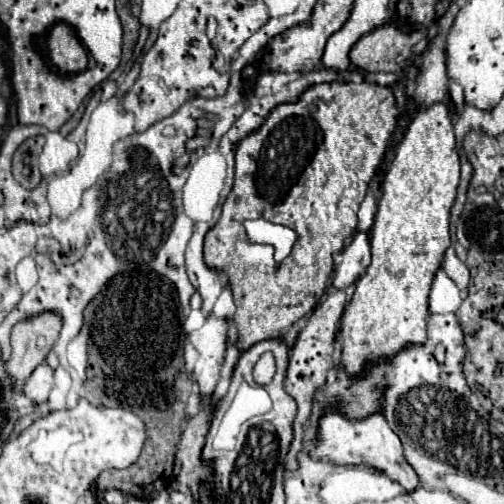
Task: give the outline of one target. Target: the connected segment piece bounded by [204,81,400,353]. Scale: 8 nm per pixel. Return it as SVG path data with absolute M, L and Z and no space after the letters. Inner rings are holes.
M364 81L360 85L356 83L324 83L324 85L314 85L310 87L298 103L286 103L286 105L278 105L270 115L268 119L264 121L264 125L248 135L246 139L240 141L238 145L238 151L236 151L236 179L234 179L234 187L222 207L222 215L216 223L214 229L208 231L206 235L206 243L204 243L204 263L210 267L210 269L216 269L216 271L222 271L226 273L228 277L228 285L232 287L232 295L234 295L234 303L236 303L236 313L232 317L236 329L238 329L238 339L236 339L236 347L238 351L246 351L246 347L252 347L254 343L262 341L262 339L280 339L298 319L302 319L306 313L310 313L314 307L316 307L316 301L324 295L326 291L326 285L328 285L328 279L332 275L332 269L334 269L334 261L332 261L332 253L338 253L344 249L344 241L348 235L354 233L356 229L356 213L360 209L360 203L364 201L366 197L366 191L368 191L368 185L376 173L376 167L382 163L382 157L386 153L386 147L388 147L388 141L392 139L394 131L396 131L396 119L398 119L398 107L396 107L396 89L400 87L400 83L396 85L388 85L388 87L382 87L378 83L370 83L370 81ZM246 219L266 219L266 221L274 221L274 223L280 223L280 225L286 225L286 227L292 227L300 239L296 243L296 247L292 249L292 253L288 255L288 259L280 265L280 269L274 269L272 265L272 249L270 247L262 247L262 245L250 245L244 241L244 221Z

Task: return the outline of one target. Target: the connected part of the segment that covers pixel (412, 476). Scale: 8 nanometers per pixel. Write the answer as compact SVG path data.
M328 411L320 419L320 431L318 431L314 457L332 461L332 463L342 463L342 465L366 463L374 469L380 469L384 475L388 475L392 481L400 483L408 491L414 491L420 485L416 471L406 463L402 455L402 443L398 435L388 427L386 419L380 413L374 413L366 417L364 421L350 421L338 411Z

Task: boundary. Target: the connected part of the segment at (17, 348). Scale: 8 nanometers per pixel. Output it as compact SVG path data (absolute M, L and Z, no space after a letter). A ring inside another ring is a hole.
M42 313L34 319L20 321L12 329L12 355L6 361L6 373L14 383L14 393L20 393L32 371L46 359L58 339L60 317Z

